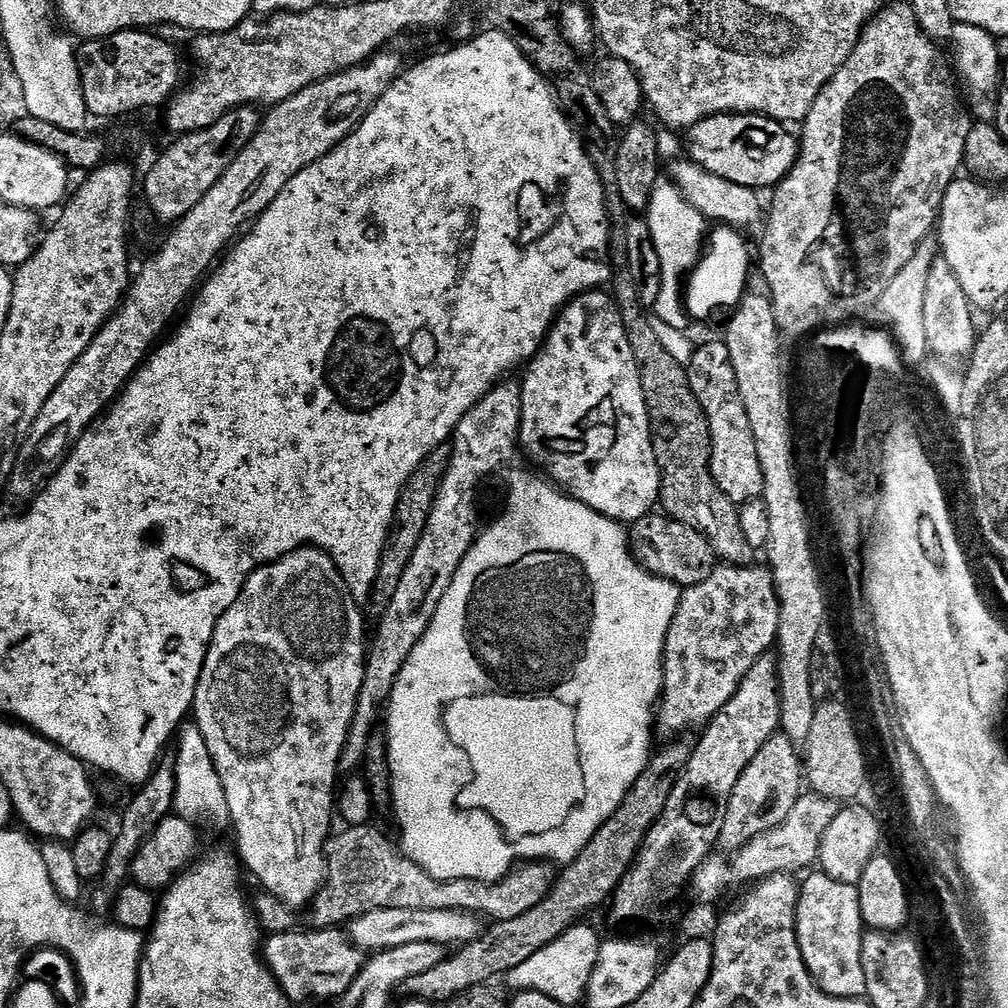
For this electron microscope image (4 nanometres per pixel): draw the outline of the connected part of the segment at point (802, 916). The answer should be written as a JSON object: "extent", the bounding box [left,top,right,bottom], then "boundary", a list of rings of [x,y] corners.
{"extent":[796,870,867,1000],"boundary":[[[819,870],[808,875],[800,884],[800,901],[796,907],[796,937],[808,973],[826,994],[841,996],[843,1000],[867,997],[866,974],[862,970],[866,925],[860,913],[859,887],[834,882],[834,878]]]}

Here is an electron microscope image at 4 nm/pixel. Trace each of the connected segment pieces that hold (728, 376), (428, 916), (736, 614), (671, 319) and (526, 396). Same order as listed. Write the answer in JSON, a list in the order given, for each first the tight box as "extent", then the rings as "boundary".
[{"extent":[686,339,764,506],"boundary":[[[720,339],[702,346],[700,344],[686,367],[688,384],[694,390],[708,419],[714,482],[721,488],[722,494],[737,506],[761,499],[764,494],[764,478],[758,460],[758,446],[754,446],[754,430],[750,430],[750,418],[740,397],[738,378],[734,374],[734,362],[730,360],[727,343]]]},{"extent":[346,906,486,954],"boundary":[[[418,906],[414,910],[401,908],[379,908],[363,912],[347,921],[346,935],[357,948],[368,954],[385,952],[394,946],[410,946],[410,942],[434,942],[445,946],[463,946],[485,931],[486,924],[481,917],[471,912],[459,912],[449,908]]]},{"extent":[654,566,780,738],"boundary":[[[718,566],[706,582],[698,582],[693,588],[681,591],[664,643],[664,690],[654,716],[655,731],[668,736],[664,738],[691,733],[691,728],[703,729],[719,714],[722,706],[730,702],[750,666],[773,651],[779,634],[780,600],[771,571],[764,566],[758,567]]]},{"extent":[646,183,706,333],"boundary":[[[657,183],[652,192],[652,201],[646,209],[650,234],[654,234],[654,246],[658,246],[658,258],[662,262],[660,293],[656,299],[654,315],[669,323],[674,329],[687,333],[690,317],[685,297],[682,295],[682,285],[702,255],[702,245],[706,240],[706,217],[685,198],[675,183],[664,183]]]},{"extent":[520,290,661,522],"boundary":[[[604,290],[582,292],[560,309],[552,329],[544,337],[540,351],[532,357],[527,365],[528,373],[524,376],[524,384],[520,388],[520,444],[528,451],[532,460],[537,460],[542,467],[548,468],[547,475],[573,500],[580,500],[586,506],[590,506],[598,514],[607,516],[609,520],[617,522],[635,522],[649,515],[657,507],[660,497],[661,472],[656,461],[656,451],[652,445],[652,424],[648,420],[648,407],[640,381],[640,367],[636,365],[634,350],[630,350],[630,338],[626,334],[626,326],[620,317],[620,309],[616,307],[616,301]]]}]

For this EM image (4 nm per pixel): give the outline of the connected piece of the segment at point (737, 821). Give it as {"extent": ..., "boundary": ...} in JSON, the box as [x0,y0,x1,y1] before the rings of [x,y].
{"extent":[718,734,802,849],"boundary":[[[777,734],[764,743],[758,754],[754,754],[750,766],[742,770],[728,799],[718,841],[721,849],[741,848],[746,841],[777,828],[786,818],[786,814],[794,810],[794,802],[798,802],[802,795],[802,756],[799,751],[796,753],[796,750],[797,743],[786,735]]]}

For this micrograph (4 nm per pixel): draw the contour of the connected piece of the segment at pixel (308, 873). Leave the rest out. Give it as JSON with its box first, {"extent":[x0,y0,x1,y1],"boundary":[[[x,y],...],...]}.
{"extent":[192,546,366,910],"boundary":[[[301,546],[273,564],[259,565],[244,583],[244,589],[238,594],[234,606],[230,606],[230,610],[222,614],[214,630],[202,666],[202,674],[198,678],[196,697],[192,703],[194,723],[202,732],[202,737],[205,738],[210,758],[221,780],[222,790],[226,794],[230,828],[236,831],[237,849],[235,848],[235,851],[243,867],[247,871],[249,868],[260,879],[262,886],[260,888],[265,893],[276,896],[291,910],[304,907],[307,909],[315,901],[326,879],[324,846],[328,843],[330,833],[333,831],[332,812],[334,816],[334,793],[337,791],[336,772],[338,773],[340,751],[344,749],[344,743],[348,737],[348,728],[352,724],[358,702],[358,690],[362,690],[362,678],[364,677],[366,636],[364,640],[364,616],[360,613],[360,608],[361,605],[353,598],[351,590],[340,577],[336,564],[321,548]]]}

